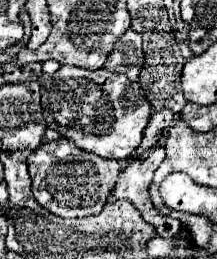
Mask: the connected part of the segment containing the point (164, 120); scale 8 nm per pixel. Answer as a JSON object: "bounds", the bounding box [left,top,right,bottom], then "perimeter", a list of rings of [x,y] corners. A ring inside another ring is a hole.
{"bounds":[136,109,174,155],"perimeter":[[[160,109],[156,111],[152,117],[150,117],[150,123],[148,123],[148,129],[144,131],[144,139],[140,143],[140,149],[136,149],[136,155],[144,153],[146,149],[154,147],[158,143],[158,139],[162,137],[164,129],[168,129],[174,121],[174,115],[170,109]]]}

